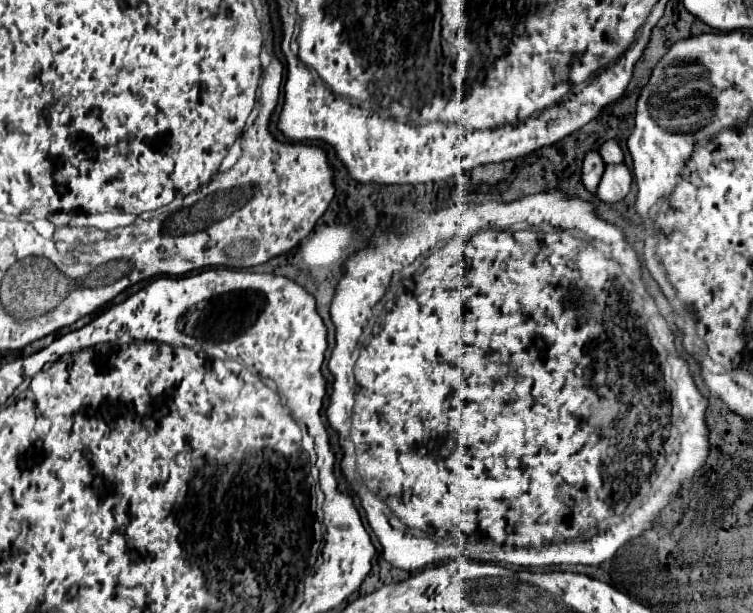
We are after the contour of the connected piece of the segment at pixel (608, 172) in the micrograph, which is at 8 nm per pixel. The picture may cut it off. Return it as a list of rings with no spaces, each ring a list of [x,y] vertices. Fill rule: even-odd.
[[[615,163],[615,167],[605,169],[601,183],[597,187],[597,195],[601,201],[607,201],[607,203],[621,201],[629,193],[631,183],[633,183],[633,175],[629,167],[625,163]]]

